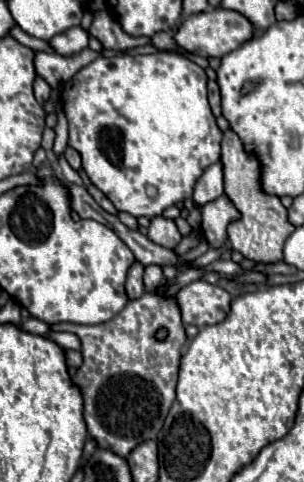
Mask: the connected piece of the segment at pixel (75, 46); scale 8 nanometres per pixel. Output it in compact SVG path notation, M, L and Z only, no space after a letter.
M71 27L71 29L51 37L49 47L63 57L71 57L87 47L87 39L89 39L87 31L83 31L81 27Z

